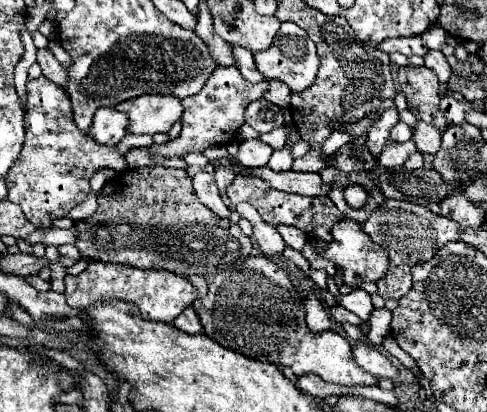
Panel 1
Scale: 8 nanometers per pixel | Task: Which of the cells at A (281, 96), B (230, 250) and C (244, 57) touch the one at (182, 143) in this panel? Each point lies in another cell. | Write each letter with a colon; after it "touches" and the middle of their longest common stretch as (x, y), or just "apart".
A: touches (267, 88)
B: touches (142, 167)
C: touches (245, 78)

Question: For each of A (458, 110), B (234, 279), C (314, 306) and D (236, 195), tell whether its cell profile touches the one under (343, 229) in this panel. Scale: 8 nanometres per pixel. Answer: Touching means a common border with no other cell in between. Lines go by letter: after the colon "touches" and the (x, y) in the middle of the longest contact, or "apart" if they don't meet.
A: apart
B: apart
C: apart
D: touches (334, 223)

